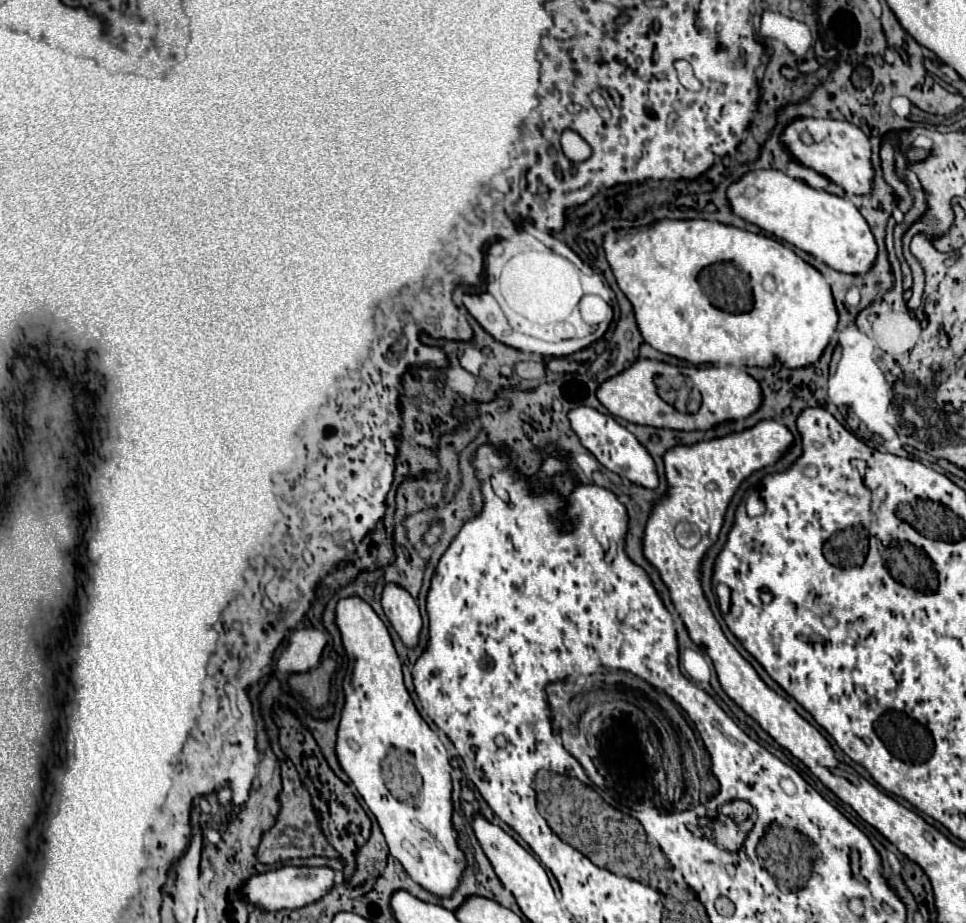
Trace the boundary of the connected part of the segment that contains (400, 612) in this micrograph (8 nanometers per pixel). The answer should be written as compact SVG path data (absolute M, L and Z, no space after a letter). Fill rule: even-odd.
M387 582L381 594L381 606L391 626L397 630L405 646L413 648L421 630L421 614L415 598L401 586Z

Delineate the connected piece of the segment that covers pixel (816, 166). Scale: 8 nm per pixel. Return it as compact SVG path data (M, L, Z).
M801 116L795 118L779 136L785 150L803 166L827 176L831 182L845 188L849 194L869 194L873 182L871 168L871 144L869 138L851 122Z

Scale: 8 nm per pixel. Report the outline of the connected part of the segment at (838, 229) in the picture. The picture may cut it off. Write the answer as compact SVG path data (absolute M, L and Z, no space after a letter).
M781 170L747 172L737 182L729 184L725 196L731 210L739 218L759 226L761 230L789 242L803 252L809 252L839 272L865 274L877 256L873 234L865 218L849 200L827 190L815 190Z

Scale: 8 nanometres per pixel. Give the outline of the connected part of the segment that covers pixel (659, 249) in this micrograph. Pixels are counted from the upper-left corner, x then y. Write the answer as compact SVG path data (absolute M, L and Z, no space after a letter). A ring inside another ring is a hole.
M663 218L641 228L607 232L603 236L603 250L619 288L633 304L637 326L645 342L663 354L691 364L767 368L779 360L787 368L801 368L819 360L837 328L837 310L823 274L803 262L791 248L763 234L703 218ZM733 260L761 260L761 268L741 270Z

